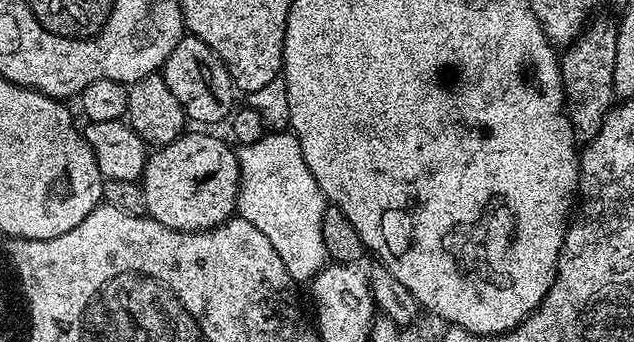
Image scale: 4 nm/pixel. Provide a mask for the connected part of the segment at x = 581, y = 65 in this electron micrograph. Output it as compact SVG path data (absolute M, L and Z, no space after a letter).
M595 17L588 22L578 39L566 48L561 55L563 72L563 97L567 108L567 116L575 131L576 140L580 144L590 143L601 129L605 117L610 113L617 96L613 89L613 61L617 41L617 30L614 22Z

